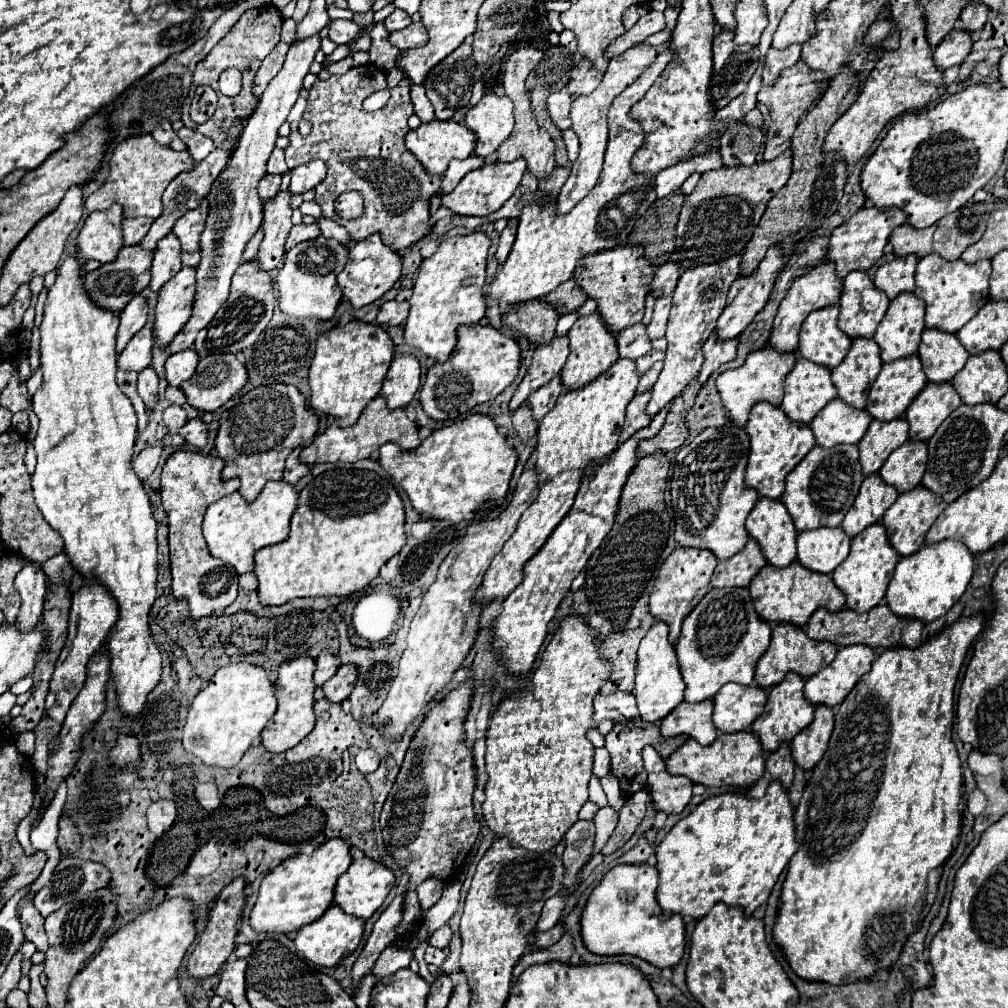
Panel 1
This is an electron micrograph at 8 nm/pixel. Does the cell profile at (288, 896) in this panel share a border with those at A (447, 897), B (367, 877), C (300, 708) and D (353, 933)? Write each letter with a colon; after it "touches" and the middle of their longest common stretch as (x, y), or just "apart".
A: apart
B: touches (337, 879)
C: apart
D: touches (316, 918)

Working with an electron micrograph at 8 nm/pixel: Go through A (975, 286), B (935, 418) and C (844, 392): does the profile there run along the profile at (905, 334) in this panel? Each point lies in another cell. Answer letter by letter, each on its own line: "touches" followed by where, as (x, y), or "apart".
A: touches (924, 306)
B: apart
C: touches (879, 348)

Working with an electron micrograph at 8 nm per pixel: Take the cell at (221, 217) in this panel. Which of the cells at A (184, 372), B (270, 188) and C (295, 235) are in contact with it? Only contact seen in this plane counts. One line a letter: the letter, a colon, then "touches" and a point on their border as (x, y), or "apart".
A: touches (181, 350)
B: touches (257, 187)
C: apart

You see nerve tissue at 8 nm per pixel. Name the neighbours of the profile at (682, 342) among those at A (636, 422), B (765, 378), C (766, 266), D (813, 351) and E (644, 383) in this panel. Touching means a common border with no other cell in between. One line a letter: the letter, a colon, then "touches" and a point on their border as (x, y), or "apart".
A: touches (646, 404)
B: apart
C: touches (725, 303)
D: apart
E: touches (658, 375)

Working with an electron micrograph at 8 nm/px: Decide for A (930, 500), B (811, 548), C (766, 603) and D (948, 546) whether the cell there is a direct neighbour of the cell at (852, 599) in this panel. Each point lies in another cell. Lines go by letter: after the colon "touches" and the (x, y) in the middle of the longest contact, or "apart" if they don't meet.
A: touches (889, 539)
B: touches (844, 558)
C: touches (839, 588)
D: touches (891, 576)

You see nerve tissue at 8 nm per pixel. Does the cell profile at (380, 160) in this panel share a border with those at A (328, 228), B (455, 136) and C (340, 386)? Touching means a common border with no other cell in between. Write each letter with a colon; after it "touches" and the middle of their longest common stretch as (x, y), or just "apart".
A: touches (340, 225)
B: touches (416, 158)
C: apart

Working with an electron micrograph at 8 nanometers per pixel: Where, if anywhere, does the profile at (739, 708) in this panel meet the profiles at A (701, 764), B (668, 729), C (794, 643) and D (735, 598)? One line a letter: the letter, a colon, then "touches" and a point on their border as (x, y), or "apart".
A: touches (734, 732)
B: touches (712, 716)
C: touches (761, 686)
D: touches (732, 683)

